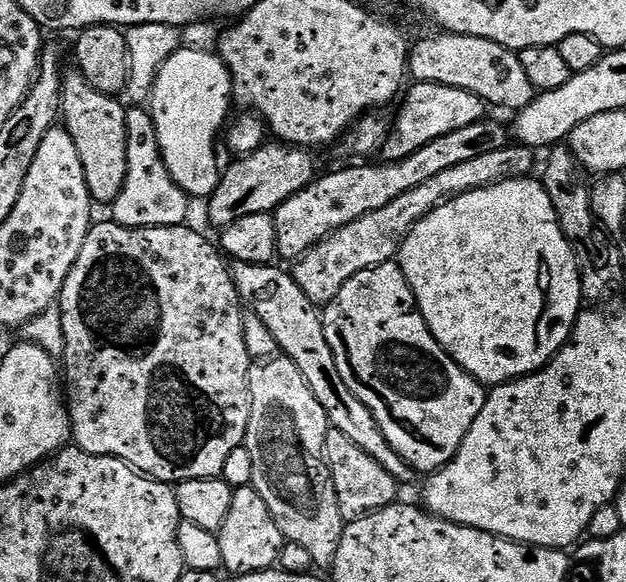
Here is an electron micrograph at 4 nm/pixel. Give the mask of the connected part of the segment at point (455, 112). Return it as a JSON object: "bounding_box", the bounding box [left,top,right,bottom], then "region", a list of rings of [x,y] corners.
{"bounding_box":[382,82,486,162],"region":[[[413,82],[403,96],[404,108],[396,115],[396,123],[389,126],[382,144],[382,155],[387,162],[402,161],[410,153],[418,153],[422,145],[438,137],[446,137],[454,129],[463,129],[465,125],[474,125],[474,121],[485,118],[486,104],[483,99],[466,89],[454,89],[437,83]]]}

